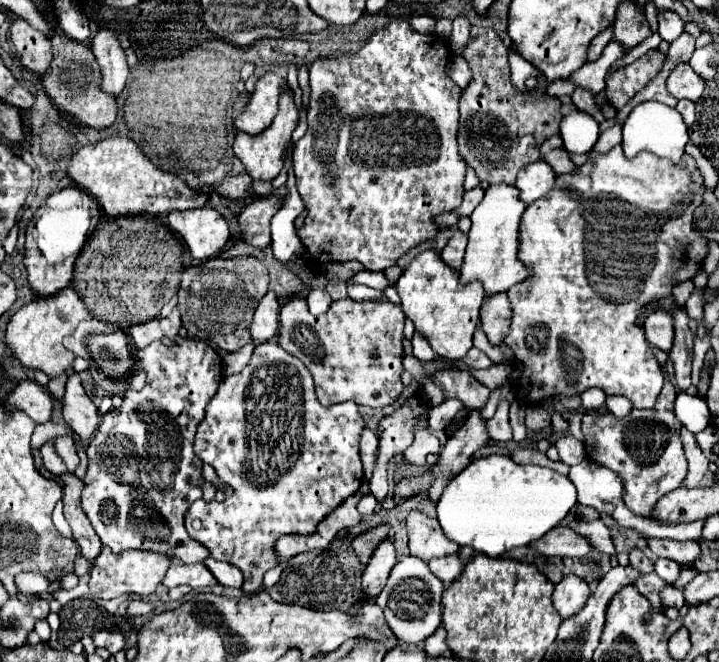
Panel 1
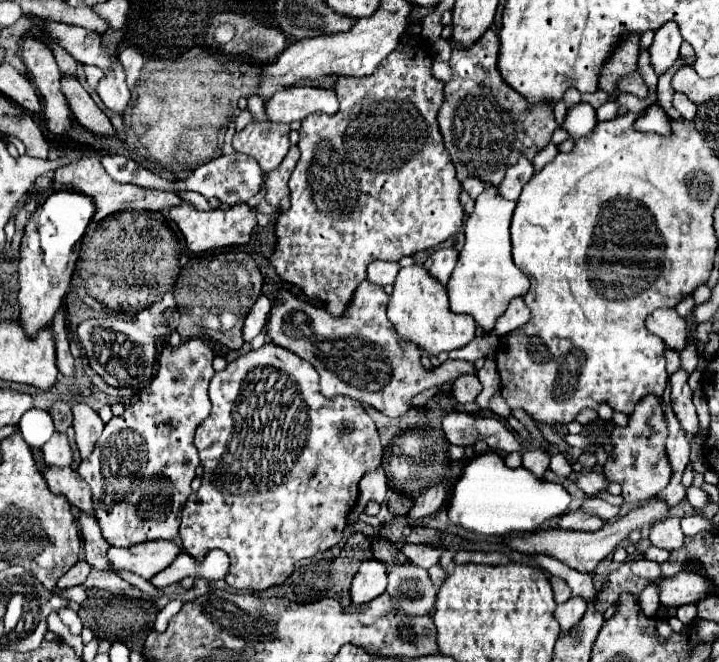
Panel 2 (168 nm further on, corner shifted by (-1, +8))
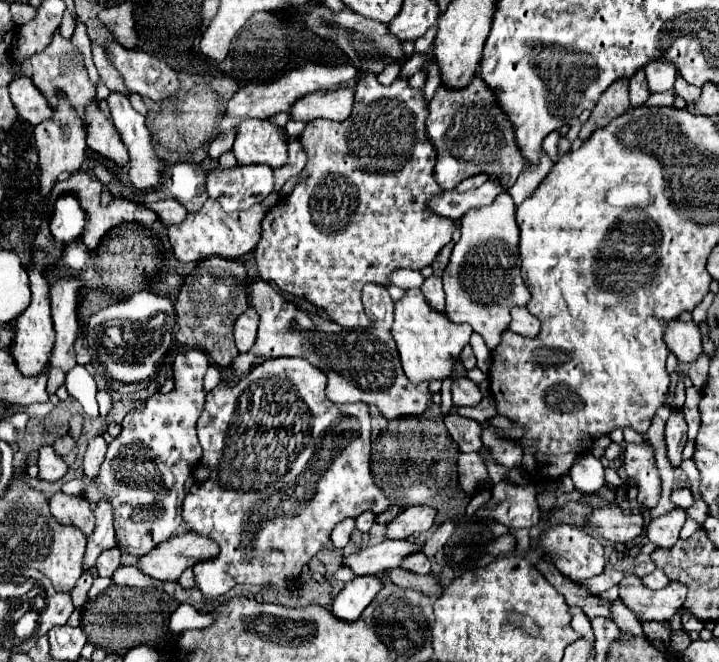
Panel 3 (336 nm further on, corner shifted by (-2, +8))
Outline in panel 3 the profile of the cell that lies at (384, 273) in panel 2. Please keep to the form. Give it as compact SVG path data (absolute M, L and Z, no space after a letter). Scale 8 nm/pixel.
M398 269L398 271L394 271L394 273L390 275L390 281L392 281L392 285L398 285L398 287L402 287L404 291L408 291L408 289L420 289L424 277L420 275L420 271Z

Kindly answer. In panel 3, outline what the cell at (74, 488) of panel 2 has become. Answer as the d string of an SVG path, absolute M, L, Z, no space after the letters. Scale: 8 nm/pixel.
M56 493L50 499L50 513L62 525L78 527L86 537L94 529L94 513L90 503L84 497L70 497L64 493Z

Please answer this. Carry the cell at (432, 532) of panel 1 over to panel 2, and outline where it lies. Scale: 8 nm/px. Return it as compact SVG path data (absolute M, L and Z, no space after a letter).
M407 543L407 545L403 545L401 551L405 553L405 557L411 563L415 563L415 565L419 565L423 569L429 569L429 567L433 567L433 565L439 563L439 557L441 557L441 553L445 549L443 547L429 549L429 545L413 545L413 543Z

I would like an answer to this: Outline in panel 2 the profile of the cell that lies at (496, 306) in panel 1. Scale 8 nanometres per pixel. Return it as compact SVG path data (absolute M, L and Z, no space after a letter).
M515 297L515 299L507 305L505 313L497 319L497 325L495 325L493 331L495 331L499 337L503 337L505 333L511 333L511 331L523 327L527 321L529 321L529 309L525 307L525 303L523 303L521 297Z

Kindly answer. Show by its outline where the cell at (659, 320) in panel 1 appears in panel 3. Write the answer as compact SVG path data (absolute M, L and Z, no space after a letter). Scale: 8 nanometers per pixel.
M674 319L666 325L664 339L668 349L682 363L692 363L702 355L702 333L696 323L682 323Z

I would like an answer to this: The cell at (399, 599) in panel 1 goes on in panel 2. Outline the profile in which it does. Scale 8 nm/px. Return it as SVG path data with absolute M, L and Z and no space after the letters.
M397 563L389 567L387 593L391 595L393 605L407 617L431 615L435 609L437 589L427 569L419 569L413 563Z

